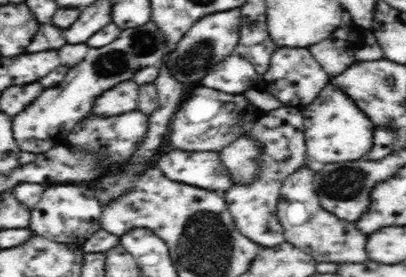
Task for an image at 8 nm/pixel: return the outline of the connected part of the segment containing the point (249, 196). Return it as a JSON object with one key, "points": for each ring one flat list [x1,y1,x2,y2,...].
{"points":[[281,106,261,115,245,133,260,145,262,151,258,158,258,176,250,184,234,183,222,193,235,227,263,248,286,242,283,226,277,217,277,201,283,181,303,167,307,160,303,121,301,109,296,106]]}

